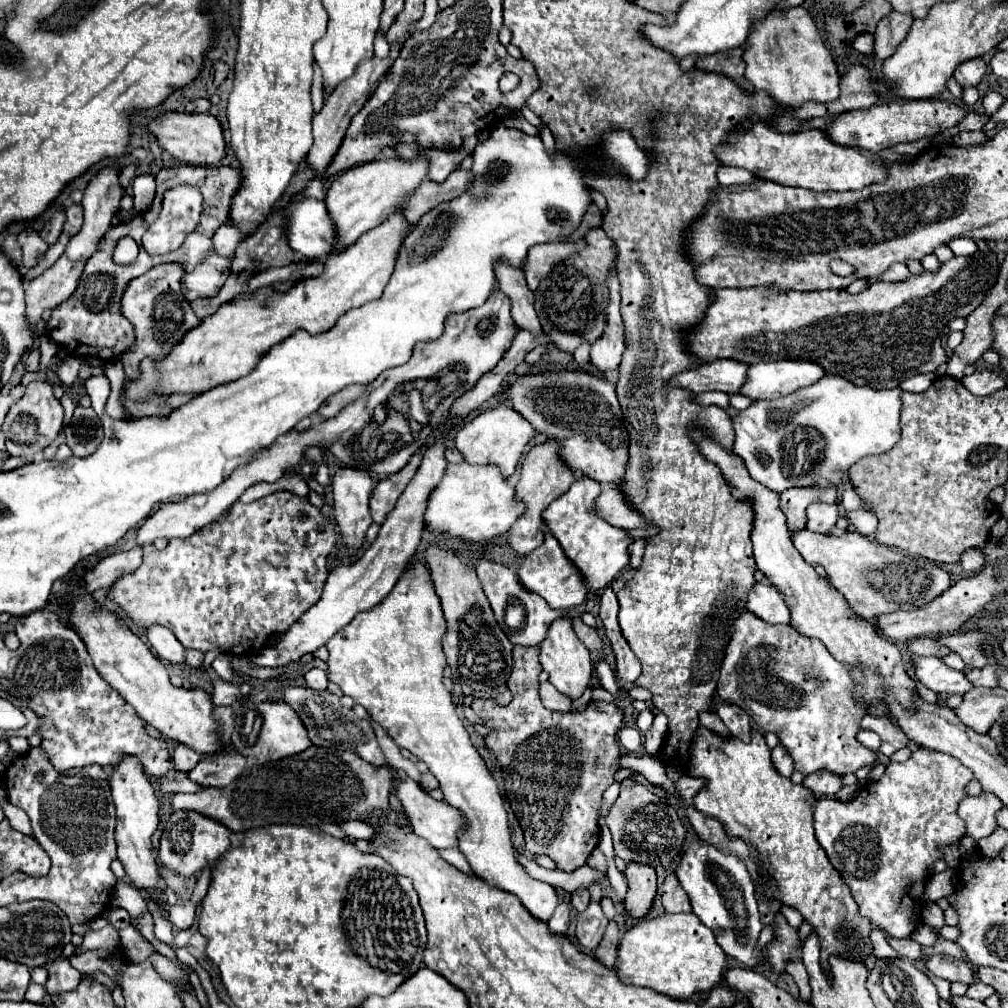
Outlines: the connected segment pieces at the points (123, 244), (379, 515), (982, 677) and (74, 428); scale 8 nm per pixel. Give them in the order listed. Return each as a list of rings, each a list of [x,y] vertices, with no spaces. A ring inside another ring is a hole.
[[[125,236],[119,239],[115,246],[113,261],[117,265],[131,265],[131,263],[135,263],[137,255],[139,255],[138,244],[132,237]]]
[[[415,453],[401,471],[393,473],[393,475],[389,475],[387,479],[381,479],[381,481],[377,483],[377,487],[373,489],[371,499],[369,499],[371,517],[373,517],[375,523],[381,525],[381,523],[387,519],[387,515],[389,515],[389,511],[395,507],[399,495],[405,491],[407,483],[409,483],[411,477],[415,475],[419,463],[421,463],[421,453]]]
[[[989,665],[983,669],[973,669],[971,673],[967,673],[967,677],[973,681],[975,687],[997,687],[997,679],[999,679],[999,671],[1001,665]]]
[[[77,407],[71,423],[65,427],[67,433],[67,445],[73,449],[73,455],[87,457],[91,455],[103,441],[103,425],[99,415],[89,407]]]

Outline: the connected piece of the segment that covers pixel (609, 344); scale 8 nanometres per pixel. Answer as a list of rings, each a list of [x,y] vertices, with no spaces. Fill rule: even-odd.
[[[613,273],[613,279],[609,279],[609,293],[611,301],[609,307],[605,307],[609,327],[605,329],[605,335],[591,345],[591,365],[597,369],[601,377],[605,377],[605,371],[615,371],[621,363],[621,355],[625,351],[625,329],[623,319],[619,313],[621,305],[621,293],[619,293],[619,281]]]

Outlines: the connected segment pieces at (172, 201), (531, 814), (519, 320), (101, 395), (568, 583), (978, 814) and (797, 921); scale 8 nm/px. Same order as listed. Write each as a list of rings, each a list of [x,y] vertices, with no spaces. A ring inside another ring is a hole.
[[[179,185],[165,191],[161,215],[143,235],[145,251],[149,255],[165,255],[179,249],[199,223],[201,203],[203,197],[195,187]]]
[[[515,645],[513,671],[507,679],[507,687],[513,695],[511,703],[499,705],[495,699],[473,699],[471,707],[489,727],[485,745],[493,751],[505,771],[505,793],[525,833],[525,849],[533,855],[551,857],[561,871],[573,871],[585,865],[591,851],[599,845],[599,811],[603,793],[615,781],[621,759],[617,735],[623,727],[623,713],[605,701],[591,701],[583,713],[557,713],[545,709],[539,699],[539,675],[542,670],[539,647]]]
[[[497,267],[497,279],[501,279],[499,289],[505,291],[513,303],[513,319],[519,325],[519,329],[527,329],[535,337],[545,335],[533,307],[535,297],[533,291],[527,287],[525,273],[513,271],[513,267]]]
[[[91,375],[85,381],[85,389],[87,389],[89,397],[91,397],[91,407],[93,409],[103,409],[105,407],[107,385],[109,385],[109,379],[105,375]]]
[[[547,528],[543,531],[545,531],[545,541],[541,547],[537,547],[533,553],[529,553],[523,559],[523,563],[519,567],[519,579],[529,591],[541,595],[553,609],[577,607],[587,599],[589,587],[587,587],[585,579],[581,579],[581,571],[571,563],[571,559],[567,559],[567,555],[561,549],[561,545],[557,543],[557,539],[553,539],[553,535]]]
[[[981,793],[979,797],[965,797],[957,813],[969,825],[969,835],[975,839],[989,837],[997,829],[997,811],[1003,803],[993,793]]]
[[[781,905],[781,909],[779,909],[779,911],[785,915],[785,919],[789,921],[789,925],[791,925],[791,927],[799,927],[799,925],[801,925],[803,915],[801,915],[797,909],[793,909],[793,907],[789,907],[789,905]]]

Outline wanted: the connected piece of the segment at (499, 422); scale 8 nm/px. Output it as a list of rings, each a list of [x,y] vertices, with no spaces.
[[[495,407],[489,411],[479,413],[467,425],[457,429],[455,433],[455,447],[461,451],[467,463],[471,465],[487,465],[493,463],[501,467],[505,477],[511,477],[517,469],[521,453],[525,445],[535,437],[535,429],[529,421],[521,417],[513,407]]]

